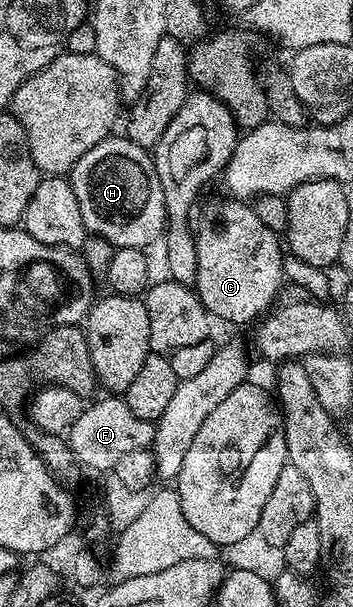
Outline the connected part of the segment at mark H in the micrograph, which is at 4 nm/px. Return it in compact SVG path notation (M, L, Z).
M114 134L92 146L92 150L88 150L88 154L84 154L84 158L70 169L68 179L76 194L76 202L80 202L80 218L84 218L87 233L104 238L115 248L143 250L149 249L149 244L163 235L166 227L164 193L156 174L154 157L147 149L126 139L125 135Z

